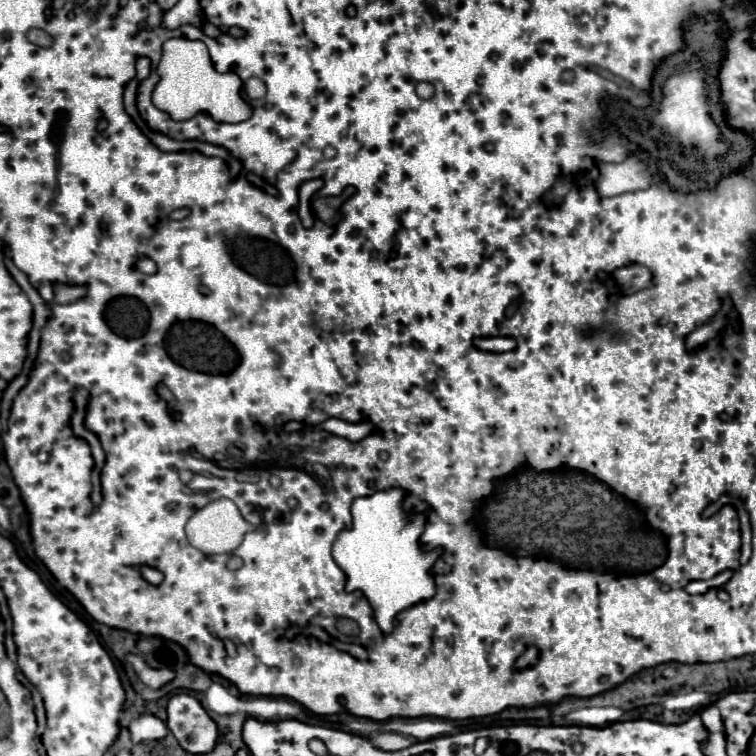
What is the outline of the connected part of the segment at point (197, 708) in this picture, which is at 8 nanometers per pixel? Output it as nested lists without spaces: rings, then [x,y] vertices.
[[[186,693],[173,695],[168,701],[166,713],[168,729],[184,751],[208,753],[214,749],[218,737],[216,723],[208,717],[196,697]]]

